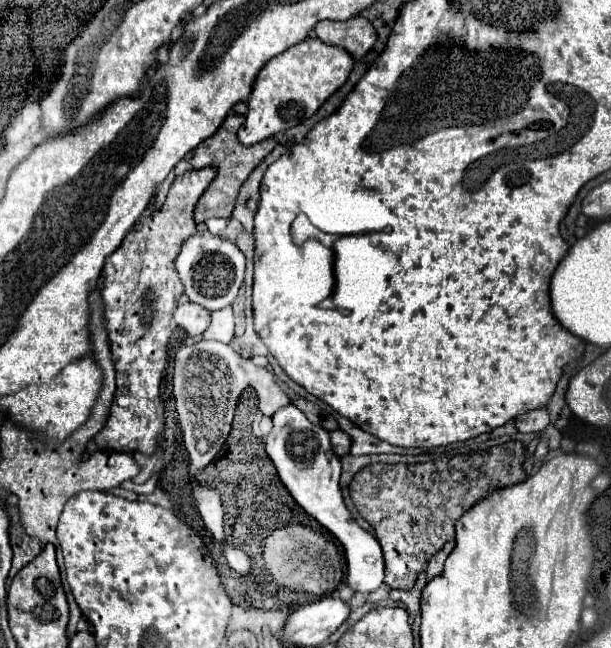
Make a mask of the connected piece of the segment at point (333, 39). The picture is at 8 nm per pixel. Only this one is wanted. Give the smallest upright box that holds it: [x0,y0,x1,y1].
[314,17,376,59]

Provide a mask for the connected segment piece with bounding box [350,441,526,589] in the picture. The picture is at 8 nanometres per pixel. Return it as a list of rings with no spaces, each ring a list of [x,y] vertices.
[[[510,441],[492,447],[488,453],[456,455],[454,459],[440,459],[434,463],[372,463],[362,467],[350,483],[350,497],[358,513],[374,529],[384,551],[384,583],[394,589],[412,589],[416,577],[426,569],[432,555],[436,555],[446,541],[454,539],[454,525],[458,517],[462,517],[478,501],[486,499],[488,493],[526,479],[522,469],[524,459],[524,445]]]

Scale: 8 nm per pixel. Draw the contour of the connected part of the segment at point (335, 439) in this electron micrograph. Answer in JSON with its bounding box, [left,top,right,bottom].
[330,429,352,457]

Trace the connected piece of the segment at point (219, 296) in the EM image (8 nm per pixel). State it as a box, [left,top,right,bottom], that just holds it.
[174,231,244,311]

